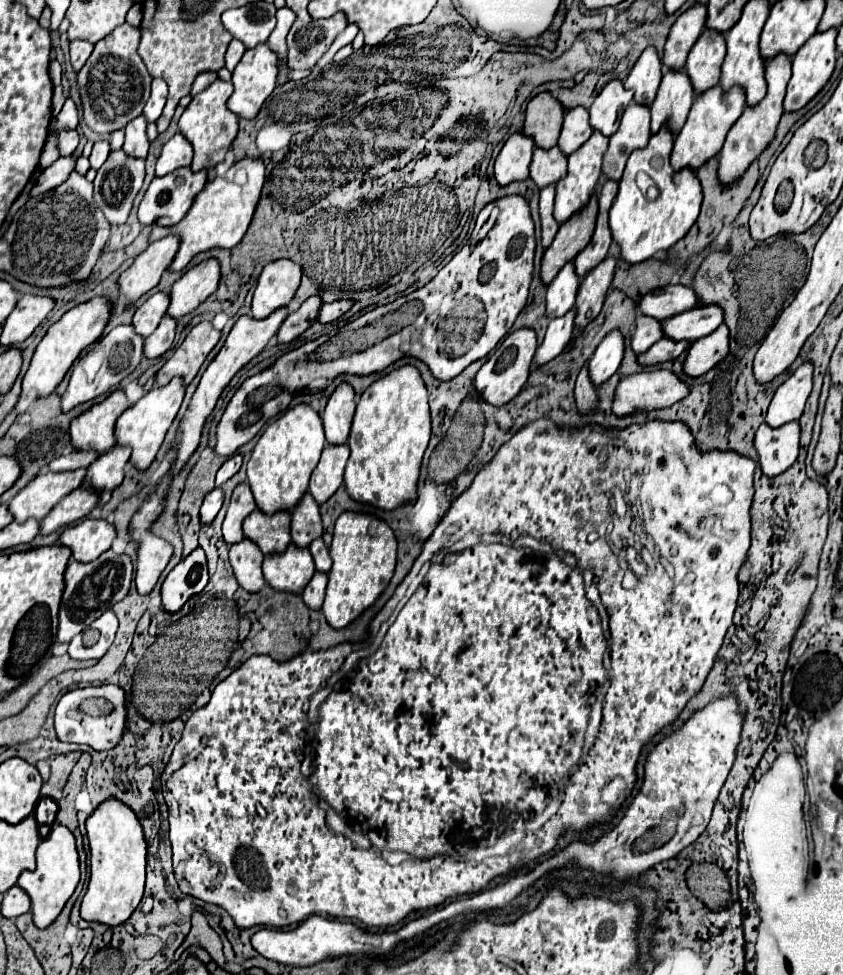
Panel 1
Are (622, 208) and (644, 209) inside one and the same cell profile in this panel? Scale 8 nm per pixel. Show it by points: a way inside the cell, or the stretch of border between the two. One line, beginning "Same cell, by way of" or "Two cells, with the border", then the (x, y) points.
Same cell, by way of (633, 213)

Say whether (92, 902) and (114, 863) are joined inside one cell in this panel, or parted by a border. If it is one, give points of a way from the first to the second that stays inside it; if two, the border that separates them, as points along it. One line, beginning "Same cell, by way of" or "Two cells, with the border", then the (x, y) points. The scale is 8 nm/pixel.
Same cell, by way of (108, 884)

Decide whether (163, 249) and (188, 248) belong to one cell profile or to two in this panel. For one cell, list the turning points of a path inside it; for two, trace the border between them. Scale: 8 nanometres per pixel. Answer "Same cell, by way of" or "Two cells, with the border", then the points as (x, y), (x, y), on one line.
Two cells, with the border (150, 244), (170, 234), (176, 234), (179, 238), (179, 250), (168, 269)

